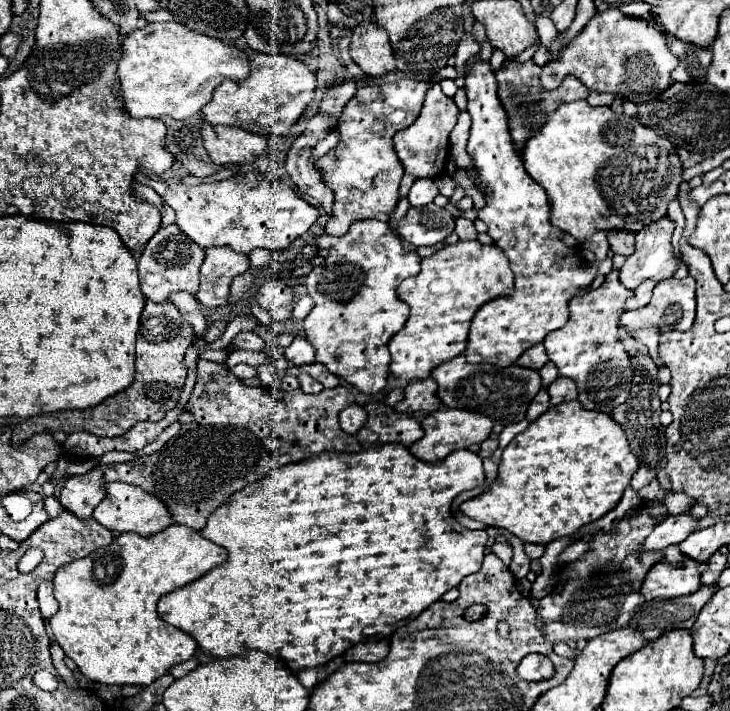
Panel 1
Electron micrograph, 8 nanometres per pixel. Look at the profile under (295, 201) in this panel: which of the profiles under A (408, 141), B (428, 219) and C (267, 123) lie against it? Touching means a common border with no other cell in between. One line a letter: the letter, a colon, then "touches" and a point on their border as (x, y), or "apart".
A: apart
B: apart
C: apart

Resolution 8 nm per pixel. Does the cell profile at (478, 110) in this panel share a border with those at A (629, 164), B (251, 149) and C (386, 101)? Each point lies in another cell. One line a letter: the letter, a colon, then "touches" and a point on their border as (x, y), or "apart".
A: touches (544, 192)
B: apart
C: apart

